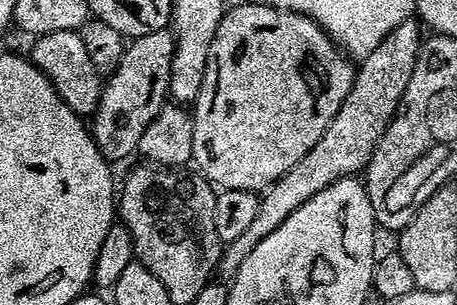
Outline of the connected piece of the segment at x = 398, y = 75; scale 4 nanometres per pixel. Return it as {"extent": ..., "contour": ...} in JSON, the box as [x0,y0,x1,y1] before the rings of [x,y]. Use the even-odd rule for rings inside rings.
{"extent":[217,16,423,279],"contour":[[[411,16],[392,28],[392,32],[380,40],[378,47],[361,59],[362,66],[360,62],[354,75],[354,87],[348,92],[344,104],[340,104],[340,112],[336,112],[324,136],[312,144],[312,148],[296,165],[284,172],[279,182],[261,195],[256,220],[252,220],[252,225],[236,236],[236,240],[225,243],[217,269],[223,279],[233,279],[240,264],[248,260],[248,252],[252,252],[252,248],[256,248],[256,244],[260,244],[268,232],[280,228],[280,224],[284,224],[284,220],[288,220],[288,216],[292,216],[300,204],[312,200],[316,192],[324,192],[328,184],[365,171],[376,144],[382,139],[382,131],[389,126],[402,105],[402,97],[408,88],[408,80],[412,80],[412,68],[416,68],[418,49],[423,41],[423,27],[417,17]]]}

